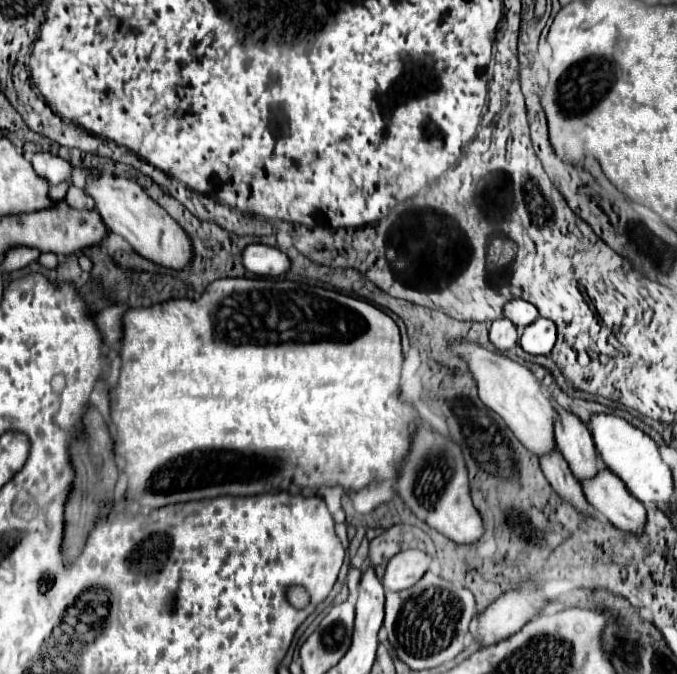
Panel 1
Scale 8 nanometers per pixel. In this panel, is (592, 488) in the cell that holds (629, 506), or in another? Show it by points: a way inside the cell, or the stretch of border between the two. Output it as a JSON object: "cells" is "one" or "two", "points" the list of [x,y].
{"cells":"one","points":[[613,502]]}

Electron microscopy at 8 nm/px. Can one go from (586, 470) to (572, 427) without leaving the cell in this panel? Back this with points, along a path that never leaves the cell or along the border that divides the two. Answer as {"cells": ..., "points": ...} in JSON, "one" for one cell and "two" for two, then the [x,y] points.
{"cells":"one","points":[[581,466]]}

